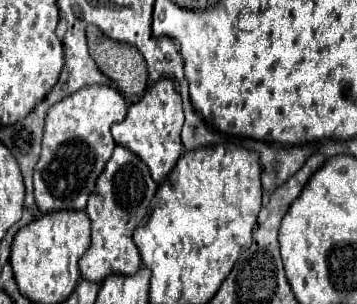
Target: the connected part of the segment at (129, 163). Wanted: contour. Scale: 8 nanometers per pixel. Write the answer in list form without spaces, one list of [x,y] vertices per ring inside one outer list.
[[[116,145],[106,169],[100,173],[94,193],[88,199],[86,215],[92,225],[92,243],[88,251],[80,257],[82,277],[88,281],[102,283],[108,275],[134,275],[140,269],[140,253],[134,247],[132,233],[138,223],[148,215],[150,201],[156,193],[158,185],[150,177],[150,171],[138,155],[128,151],[122,145]]]

